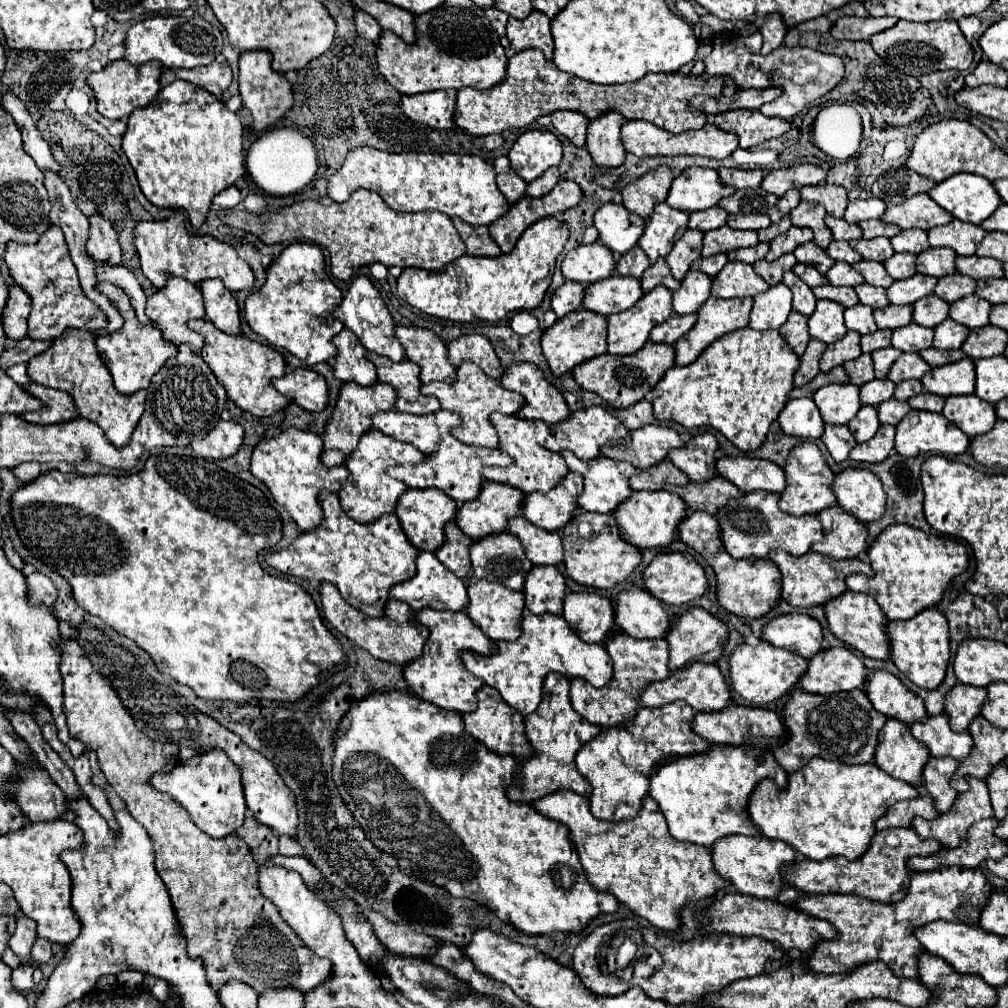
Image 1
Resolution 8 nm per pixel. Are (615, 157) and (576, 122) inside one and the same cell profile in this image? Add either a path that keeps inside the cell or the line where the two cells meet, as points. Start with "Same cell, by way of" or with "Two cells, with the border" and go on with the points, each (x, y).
Two cells, with the border (585, 147), (588, 125), (590, 124), (591, 120)

